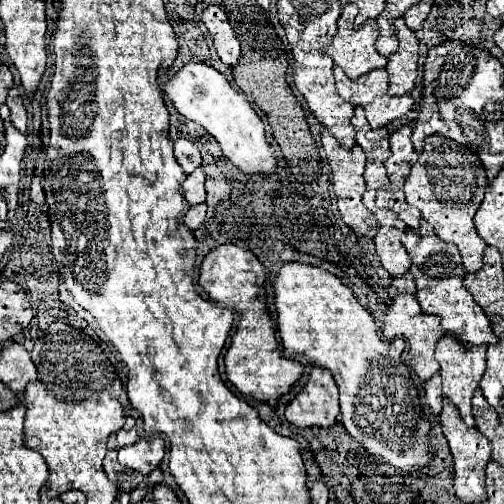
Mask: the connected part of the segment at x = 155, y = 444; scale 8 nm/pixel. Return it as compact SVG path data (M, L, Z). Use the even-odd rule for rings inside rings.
M161 438L139 440L137 444L119 450L119 464L137 470L143 476L149 476L161 464L163 456L165 456L165 444Z

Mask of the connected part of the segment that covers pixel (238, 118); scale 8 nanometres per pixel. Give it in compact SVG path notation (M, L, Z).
M189 62L185 64L177 74L169 76L165 80L163 92L169 96L177 112L185 116L187 120L203 124L203 128L217 140L217 138L227 138L231 132L231 146L235 146L235 158L229 158L241 172L245 174L275 174L277 162L271 146L265 140L265 124L249 104L249 100L239 94L229 80L219 74L213 66L205 66L203 62Z

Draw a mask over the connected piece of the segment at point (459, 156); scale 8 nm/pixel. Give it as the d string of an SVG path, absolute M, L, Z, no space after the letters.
M445 136L425 138L423 152L411 166L411 172L403 186L407 204L421 210L421 216L435 228L435 234L439 238L457 244L465 272L477 272L481 268L483 250L487 248L473 226L473 216L483 200L485 188L487 174L479 156L463 144L457 144L455 140L445 140Z

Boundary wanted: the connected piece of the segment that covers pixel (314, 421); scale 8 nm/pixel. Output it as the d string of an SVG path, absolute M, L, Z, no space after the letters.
M315 366L303 392L287 406L285 418L297 428L331 428L337 424L337 414L339 398L335 380L325 368Z

